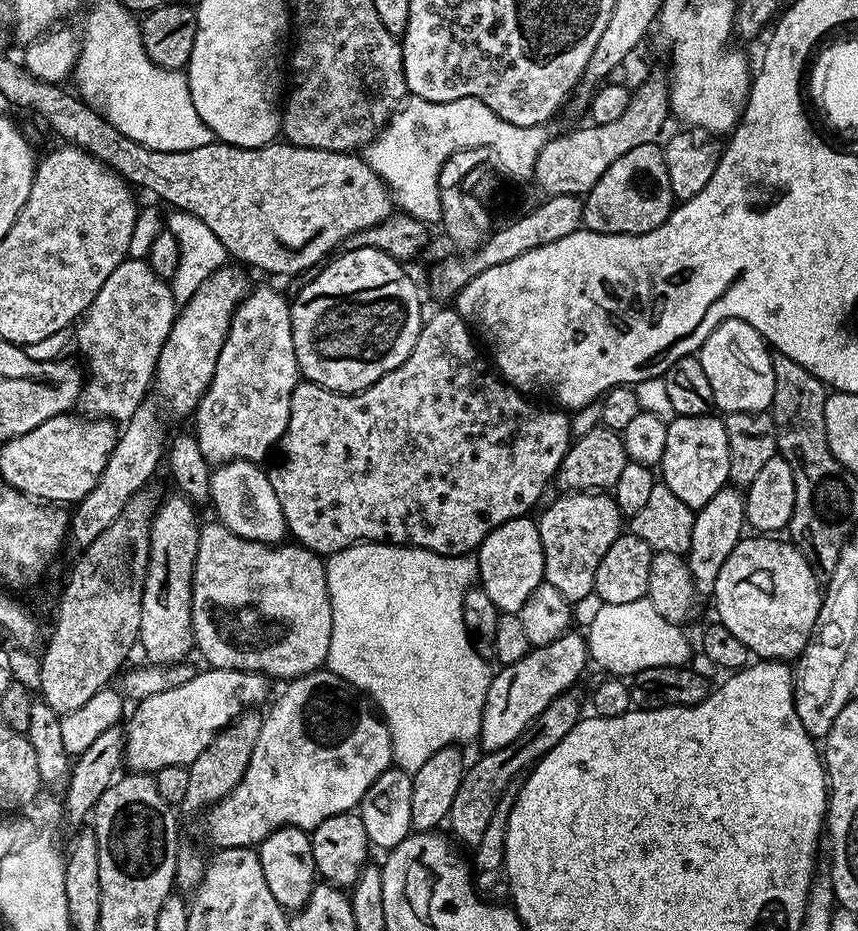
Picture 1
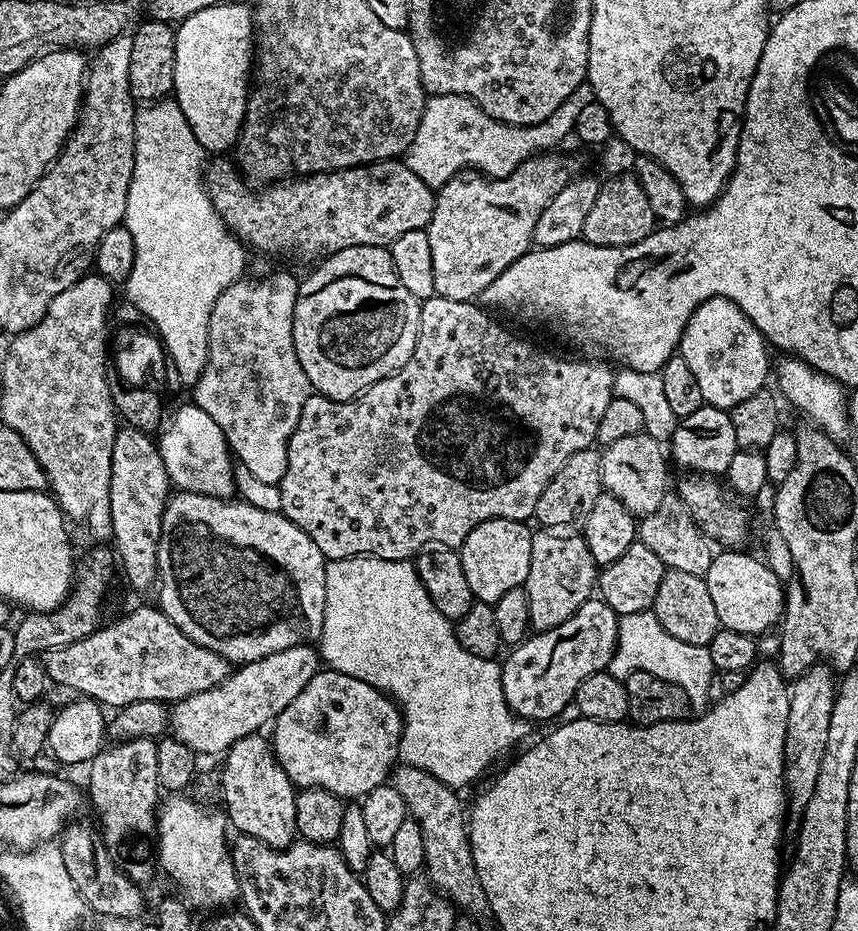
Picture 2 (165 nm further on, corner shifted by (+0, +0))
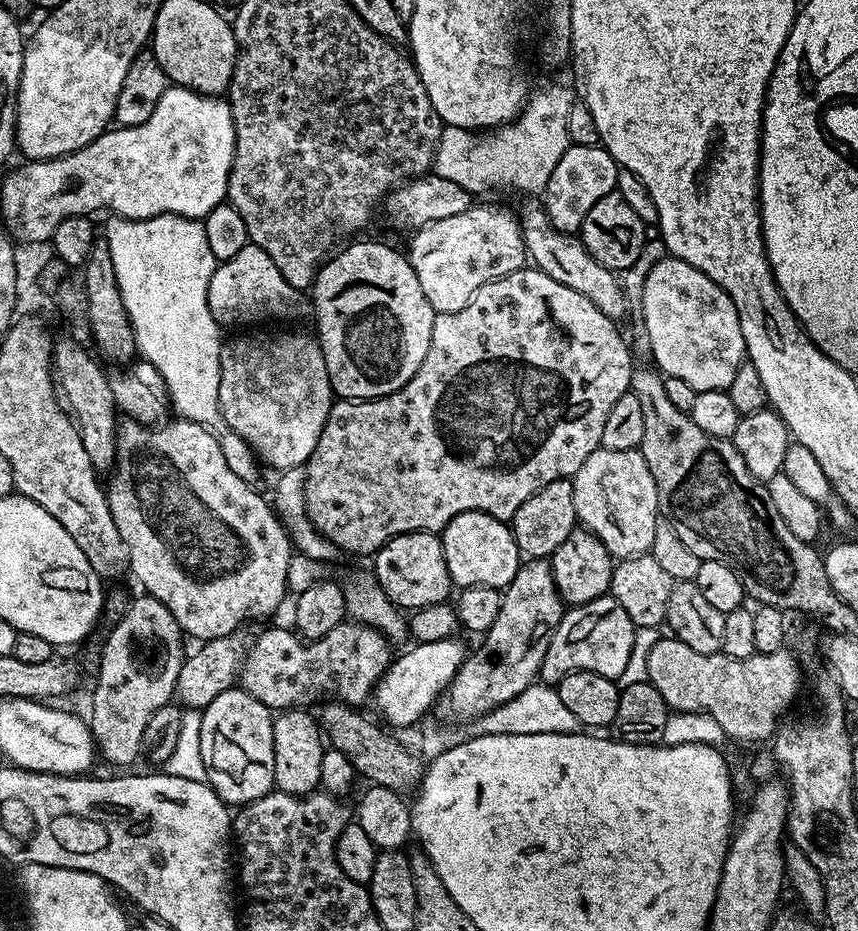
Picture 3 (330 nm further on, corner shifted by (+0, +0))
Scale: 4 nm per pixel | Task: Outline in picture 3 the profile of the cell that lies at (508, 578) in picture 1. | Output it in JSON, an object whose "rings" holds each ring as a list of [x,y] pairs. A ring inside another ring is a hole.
{"rings":[[[485,512],[458,514],[444,528],[442,539],[446,566],[457,589],[481,584],[503,590],[508,587],[522,563],[522,553],[511,527]]]}

